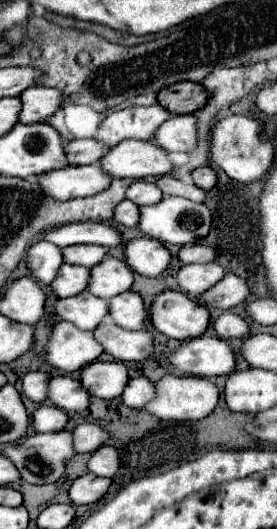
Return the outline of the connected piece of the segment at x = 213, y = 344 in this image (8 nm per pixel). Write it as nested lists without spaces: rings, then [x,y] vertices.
[[[195,337],[175,349],[167,361],[191,377],[217,377],[229,375],[235,367],[233,351],[219,337]]]

